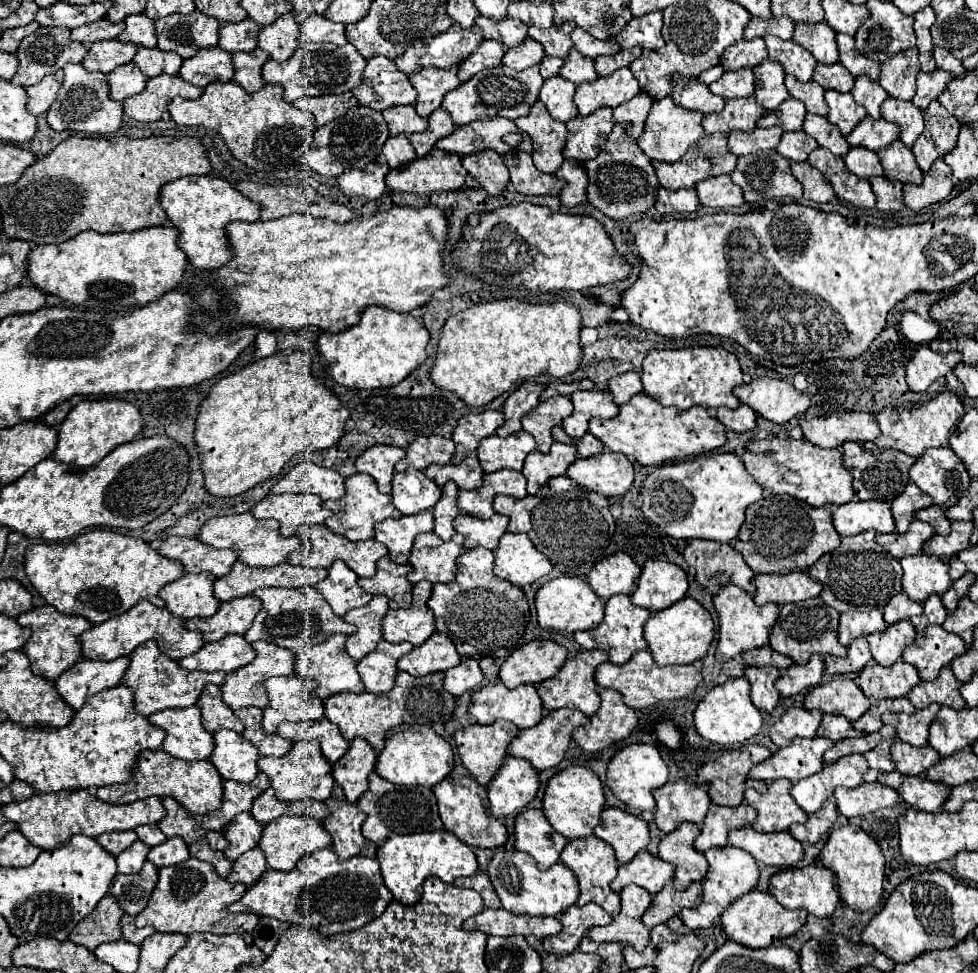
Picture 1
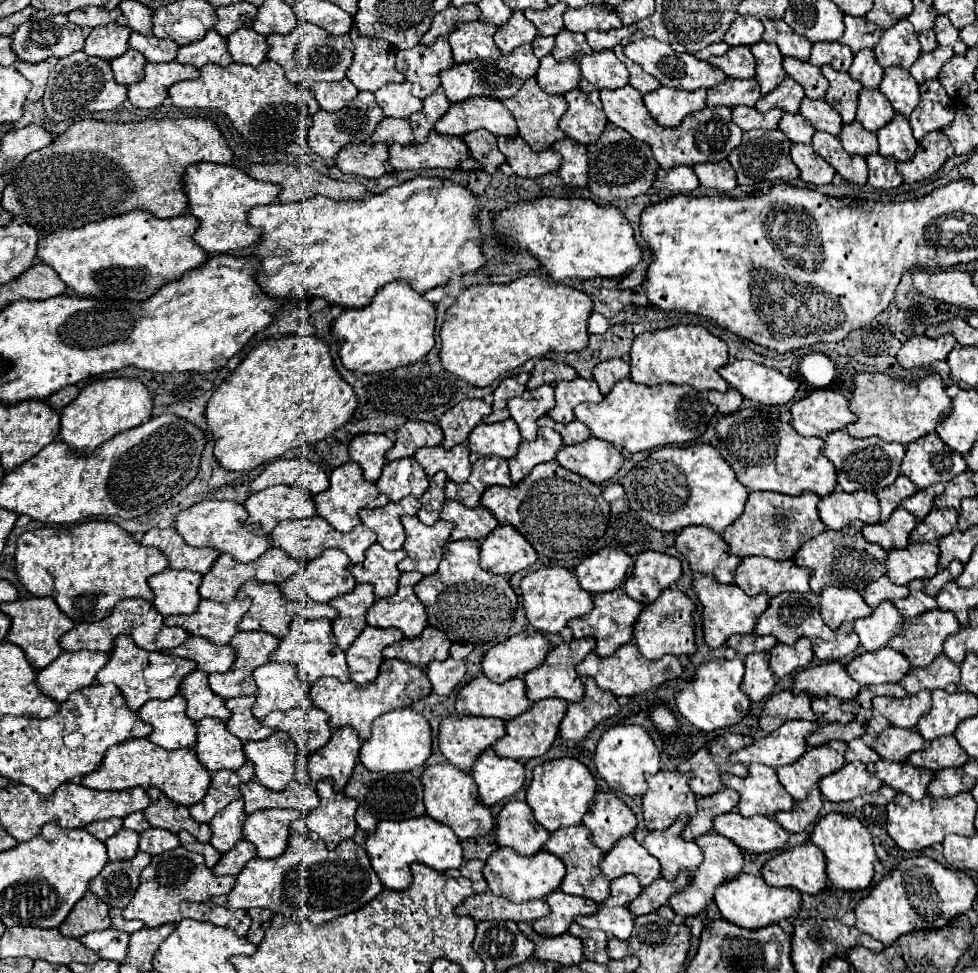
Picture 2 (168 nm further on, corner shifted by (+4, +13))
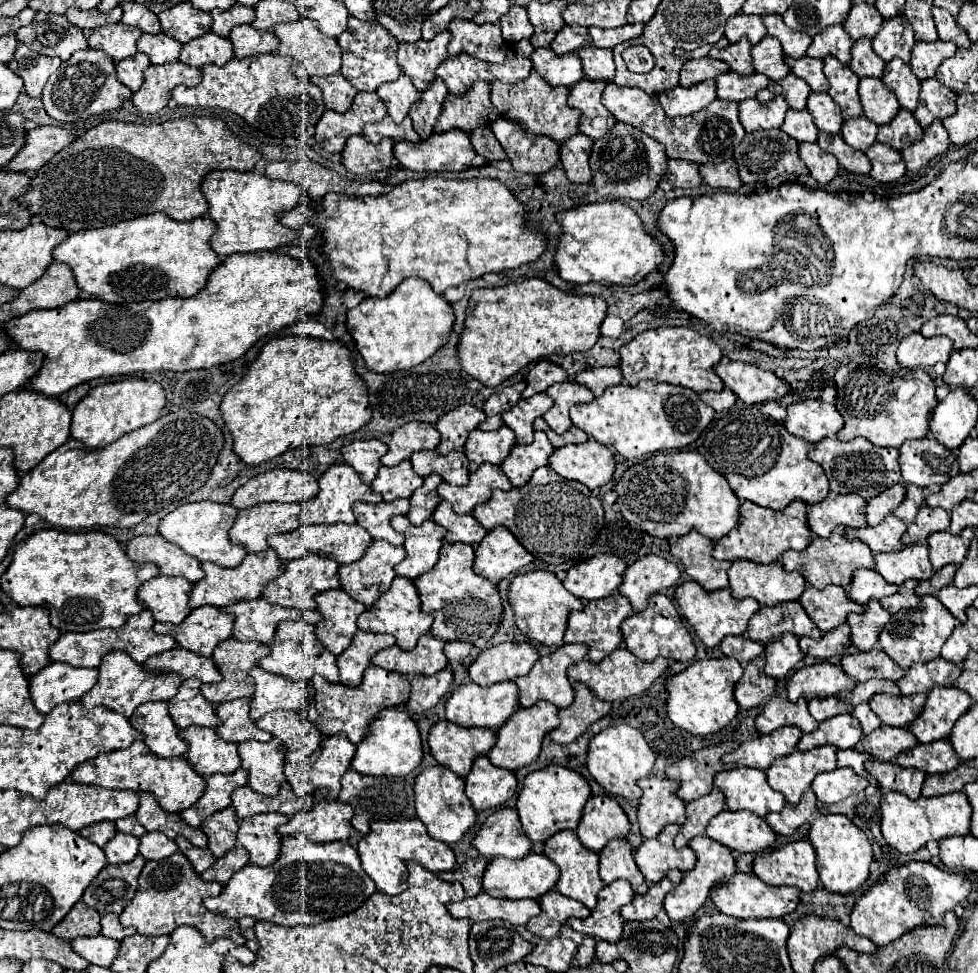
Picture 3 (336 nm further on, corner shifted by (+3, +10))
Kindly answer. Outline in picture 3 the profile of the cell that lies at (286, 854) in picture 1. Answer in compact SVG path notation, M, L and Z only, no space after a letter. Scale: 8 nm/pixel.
M259 813L241 821L237 841L249 851L249 863L273 865L281 853L281 837L277 827L287 823L289 817L281 813Z

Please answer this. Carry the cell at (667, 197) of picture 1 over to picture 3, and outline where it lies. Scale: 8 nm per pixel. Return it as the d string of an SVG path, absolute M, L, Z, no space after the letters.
M669 159L667 163L667 175L659 181L659 187L663 191L671 189L693 189L701 185L701 175L699 175L699 165L681 161L681 159Z

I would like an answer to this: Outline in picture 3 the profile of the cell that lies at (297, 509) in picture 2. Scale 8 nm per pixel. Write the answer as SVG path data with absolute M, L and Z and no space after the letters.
M259 503L241 509L235 525L229 529L233 543L241 543L249 553L265 551L267 537L275 533L289 533L299 527L299 503Z

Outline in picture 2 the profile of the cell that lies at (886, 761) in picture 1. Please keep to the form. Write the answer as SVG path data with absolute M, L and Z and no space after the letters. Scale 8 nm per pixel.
M876 710L872 712L872 716L870 716L870 720L868 720L868 724L866 724L866 734L862 736L862 740L870 746L872 742L874 742L874 738L884 730L884 728L888 728L890 726L890 722L882 716L882 714L878 714Z

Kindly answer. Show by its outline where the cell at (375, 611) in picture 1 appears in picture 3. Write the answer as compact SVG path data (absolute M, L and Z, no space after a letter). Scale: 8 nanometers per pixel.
M343 589L323 591L317 595L317 609L323 621L317 623L321 643L335 655L347 649L357 633L357 617L367 609L363 603L351 599Z

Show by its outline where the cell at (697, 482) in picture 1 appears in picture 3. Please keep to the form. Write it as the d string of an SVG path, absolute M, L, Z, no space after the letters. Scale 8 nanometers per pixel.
M699 451L657 453L625 471L615 485L617 505L627 521L637 523L651 537L681 537L691 529L719 541L739 521L739 499Z

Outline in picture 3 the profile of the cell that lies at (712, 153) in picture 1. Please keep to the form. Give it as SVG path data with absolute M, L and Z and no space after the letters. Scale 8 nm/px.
M607 83L603 91L603 105L615 115L617 121L629 123L655 141L663 143L667 149L667 155L671 159L683 159L693 163L721 163L725 159L733 157L733 149L743 141L745 129L739 123L737 117L737 103L727 103L715 99L709 107L705 107L699 113L693 113L689 117L677 119L677 125L673 119L665 115L665 111L659 107L657 97L647 95L639 87L617 87L615 83Z

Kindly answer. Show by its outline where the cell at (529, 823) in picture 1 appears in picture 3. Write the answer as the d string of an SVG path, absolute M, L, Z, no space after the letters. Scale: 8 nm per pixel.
M505 807L505 809L497 809L495 813L491 813L487 817L487 821L479 829L479 833L475 835L471 845L483 857L497 857L497 855L501 855L501 857L507 857L507 859L519 859L519 857L525 857L527 853L531 853L533 841L525 835L525 831L521 827L521 821L519 821L519 815L517 815L517 809Z

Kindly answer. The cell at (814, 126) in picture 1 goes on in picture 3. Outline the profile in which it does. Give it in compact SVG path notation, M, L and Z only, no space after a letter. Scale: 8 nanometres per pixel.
M811 93L807 101L807 111L813 115L819 131L833 133L833 135L841 131L843 125L841 109L837 103L833 103L833 99L827 93Z

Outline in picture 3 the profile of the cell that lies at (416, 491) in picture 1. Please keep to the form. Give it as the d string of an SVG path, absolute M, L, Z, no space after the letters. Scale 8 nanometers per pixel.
M403 461L395 467L381 467L371 489L383 497L383 501L395 501L399 497L411 497L415 489L419 489L423 477L413 471L411 461Z

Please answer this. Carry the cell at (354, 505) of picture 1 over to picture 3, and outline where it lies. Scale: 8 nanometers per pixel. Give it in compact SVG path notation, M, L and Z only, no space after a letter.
M333 465L329 467L321 477L319 477L319 493L317 497L309 499L303 503L303 511L301 511L301 523L303 525L317 525L317 523L347 523L353 525L355 523L355 515L353 515L353 505L359 501L371 501L371 497L375 497L375 501L379 499L369 485L365 485L357 471L351 469L349 465Z

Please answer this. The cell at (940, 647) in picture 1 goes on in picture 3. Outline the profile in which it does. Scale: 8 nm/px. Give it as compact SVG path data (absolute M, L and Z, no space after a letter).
M925 595L921 597L921 603L915 611L901 611L899 615L891 615L891 623L887 623L887 627L883 627L879 635L879 643L895 663L907 669L913 663L927 663L939 657L941 645L947 641L953 629L955 617L949 613L949 609L941 605L933 595Z

